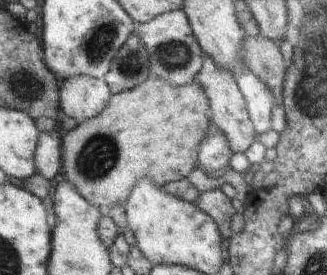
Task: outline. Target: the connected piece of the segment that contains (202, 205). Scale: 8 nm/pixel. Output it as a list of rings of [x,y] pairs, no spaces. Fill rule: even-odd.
[[[215,187],[202,192],[195,205],[216,220],[223,237],[234,236],[233,217],[237,217],[237,209],[233,208],[233,199],[225,189]]]

